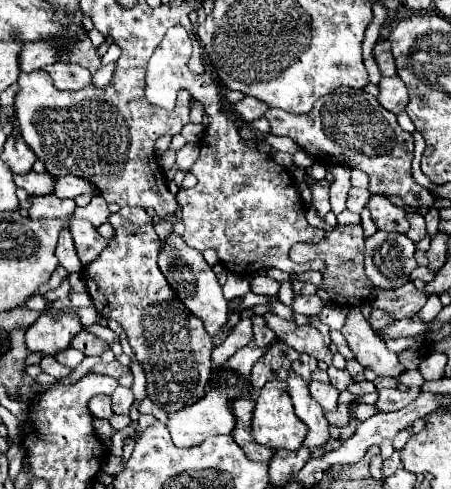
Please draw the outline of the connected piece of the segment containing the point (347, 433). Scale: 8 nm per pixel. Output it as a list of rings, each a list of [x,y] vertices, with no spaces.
[[[351,415],[349,425],[345,425],[345,427],[333,427],[333,425],[331,425],[331,439],[327,441],[327,447],[323,447],[323,451],[311,451],[311,455],[313,455],[313,457],[323,457],[325,453],[341,447],[341,445],[355,433],[357,425],[359,425],[359,421],[357,421],[353,415]]]

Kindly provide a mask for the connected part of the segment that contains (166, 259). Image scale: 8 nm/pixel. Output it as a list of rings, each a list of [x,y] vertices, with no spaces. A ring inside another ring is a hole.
[[[175,233],[167,239],[165,249],[159,251],[159,267],[165,275],[171,289],[179,295],[179,299],[185,303],[185,307],[203,321],[207,333],[215,337],[227,323],[229,323],[229,301],[223,297],[223,289],[217,281],[217,275],[207,265],[203,255],[183,243],[183,239]]]

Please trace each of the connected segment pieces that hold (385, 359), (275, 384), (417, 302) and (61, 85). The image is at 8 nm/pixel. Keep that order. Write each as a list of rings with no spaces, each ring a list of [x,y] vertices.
[[[353,305],[347,313],[347,323],[341,329],[349,349],[355,353],[355,359],[365,367],[375,371],[377,377],[399,379],[407,369],[399,363],[397,353],[391,353],[385,343],[373,333],[371,325],[359,311],[359,305]]]
[[[269,381],[265,383],[263,389],[259,389],[257,399],[255,399],[255,411],[253,411],[253,439],[259,445],[265,445],[269,449],[299,449],[305,435],[307,435],[307,425],[301,423],[301,419],[293,413],[293,403],[291,397],[285,391],[283,381]]]
[[[407,283],[395,291],[381,291],[375,289],[371,295],[371,305],[391,313],[395,319],[407,319],[415,315],[425,303],[429,295],[417,289],[413,283]]]
[[[53,63],[53,65],[47,65],[43,67],[51,79],[53,79],[53,85],[57,89],[69,89],[69,91],[77,91],[77,89],[83,89],[87,85],[91,85],[91,73],[87,73],[83,67],[79,65],[69,65],[69,63]]]

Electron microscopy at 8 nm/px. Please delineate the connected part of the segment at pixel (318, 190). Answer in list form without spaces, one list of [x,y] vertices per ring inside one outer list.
[[[323,179],[323,181],[317,181],[311,187],[311,203],[321,218],[331,210],[329,203],[329,185],[329,181]]]

